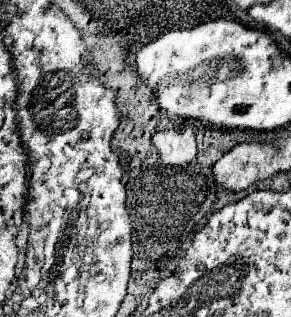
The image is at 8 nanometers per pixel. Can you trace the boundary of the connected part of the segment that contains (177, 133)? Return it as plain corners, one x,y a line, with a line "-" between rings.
186,125
182,129
166,129
154,133
152,145
160,155
160,163
170,167
186,167
196,157
194,131
194,125

